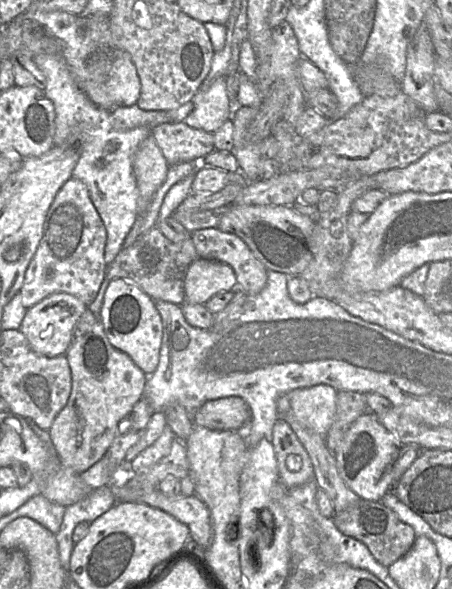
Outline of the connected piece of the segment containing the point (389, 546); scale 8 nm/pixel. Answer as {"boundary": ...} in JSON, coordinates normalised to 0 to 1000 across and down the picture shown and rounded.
{"boundary":[[[796,847],[763,866],[741,869],[735,881],[754,905],[801,920],[827,949],[856,964],[896,944],[920,915],[914,896],[883,883],[843,851]]]}

